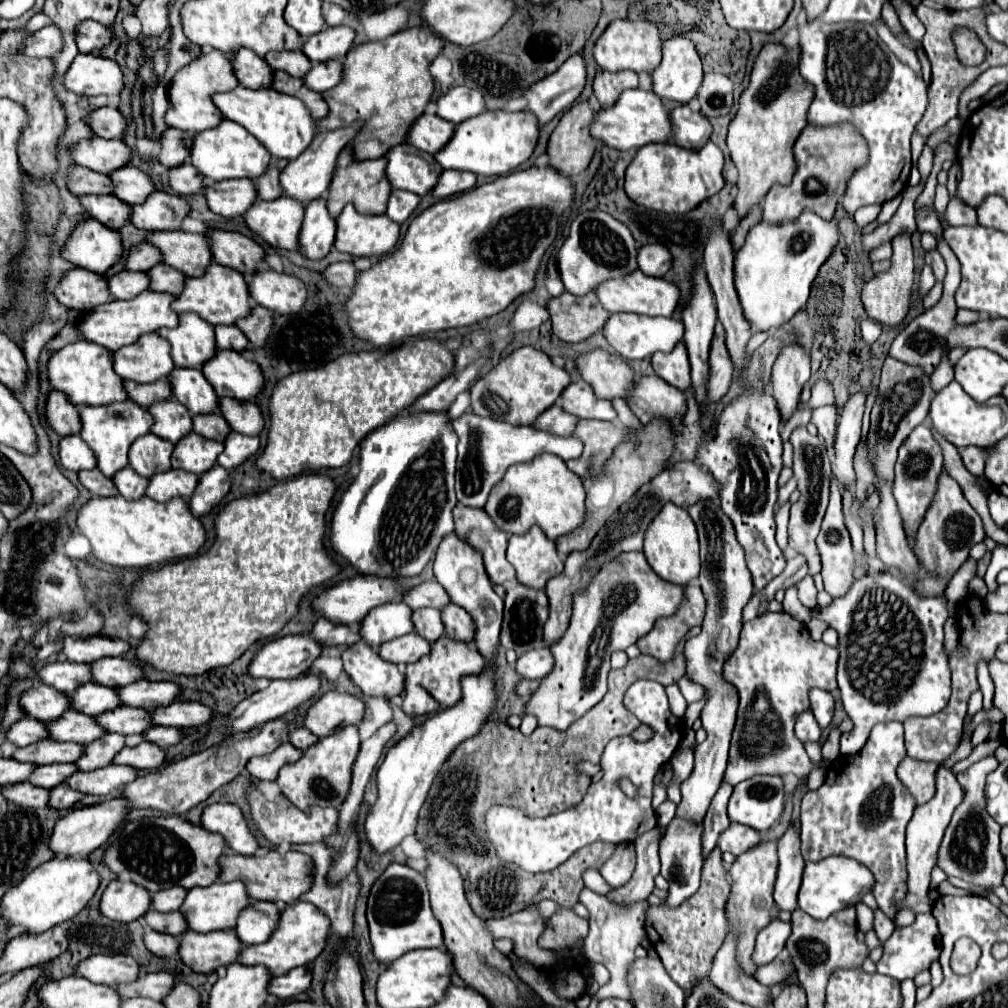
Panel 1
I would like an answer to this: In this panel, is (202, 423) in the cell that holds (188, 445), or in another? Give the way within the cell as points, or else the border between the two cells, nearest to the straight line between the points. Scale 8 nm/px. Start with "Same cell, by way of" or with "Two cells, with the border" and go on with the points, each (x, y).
Two cells, with the border (192, 431), (195, 434), (198, 434), (199, 436), (203, 436), (203, 438), (208, 438), (223, 443)

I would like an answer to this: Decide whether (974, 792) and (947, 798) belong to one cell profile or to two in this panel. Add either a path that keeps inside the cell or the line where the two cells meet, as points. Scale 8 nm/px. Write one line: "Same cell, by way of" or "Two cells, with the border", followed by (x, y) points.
Two cells, with the border (937, 865), (943, 836), (949, 827), (955, 808), (961, 804), (964, 798), (963, 789), (956, 775)

